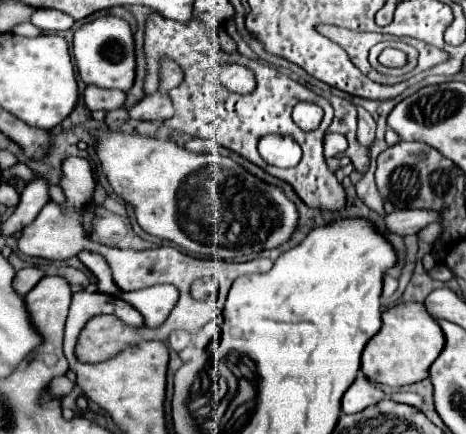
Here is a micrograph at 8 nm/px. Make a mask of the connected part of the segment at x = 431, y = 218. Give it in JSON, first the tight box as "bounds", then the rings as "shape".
{"bounds":[387,209,441,235],"shape":[[[401,209],[387,215],[387,227],[399,235],[417,235],[423,227],[431,223],[441,223],[441,215],[429,209]]]}

